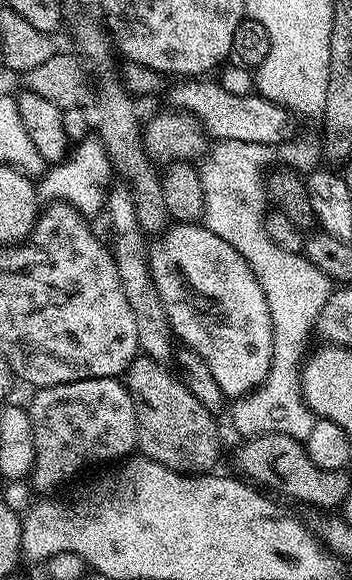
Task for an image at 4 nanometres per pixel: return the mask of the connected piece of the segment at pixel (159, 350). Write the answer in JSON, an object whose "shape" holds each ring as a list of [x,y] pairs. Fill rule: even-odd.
{"shape":[[[114,186],[110,190],[107,200],[107,216],[109,215],[109,223],[113,226],[113,260],[119,269],[119,281],[123,281],[123,293],[127,293],[127,301],[131,304],[131,313],[135,313],[138,348],[149,358],[168,364],[175,355],[173,326],[169,323],[165,306],[159,297],[159,289],[155,289],[155,281],[151,277],[150,244],[145,232],[135,222],[132,194],[128,186],[120,186]]]}

